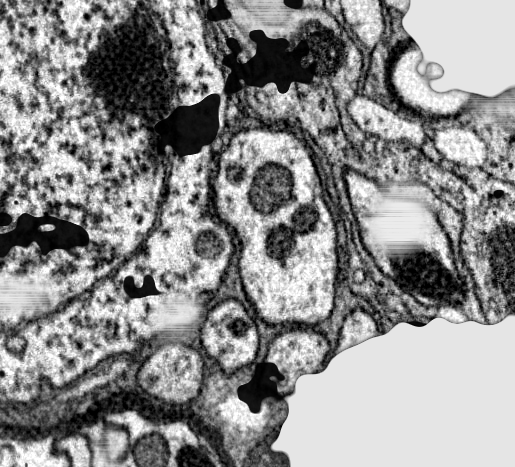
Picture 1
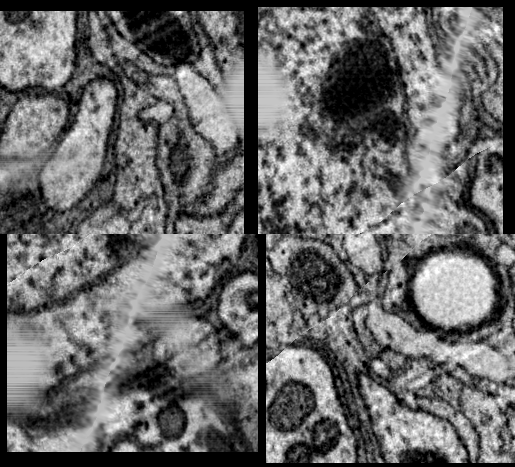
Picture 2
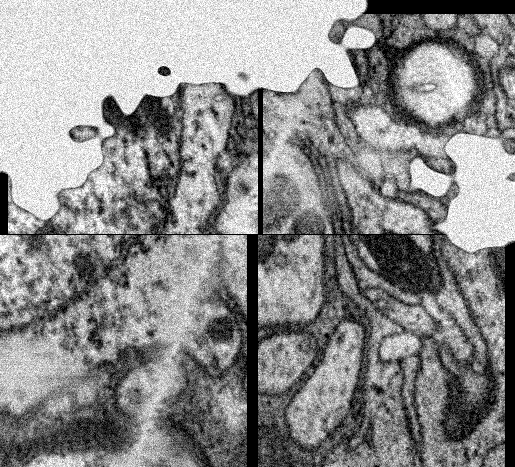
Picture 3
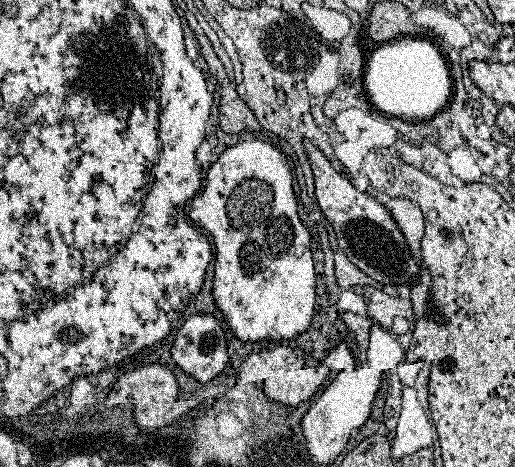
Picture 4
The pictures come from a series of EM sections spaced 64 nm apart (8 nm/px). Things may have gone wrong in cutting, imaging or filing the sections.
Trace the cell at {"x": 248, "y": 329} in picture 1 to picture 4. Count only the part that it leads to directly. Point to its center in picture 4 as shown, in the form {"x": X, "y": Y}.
{"x": 201, "y": 350}

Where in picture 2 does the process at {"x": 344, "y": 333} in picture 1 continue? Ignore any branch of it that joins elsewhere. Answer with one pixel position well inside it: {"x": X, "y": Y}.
{"x": 73, "y": 171}

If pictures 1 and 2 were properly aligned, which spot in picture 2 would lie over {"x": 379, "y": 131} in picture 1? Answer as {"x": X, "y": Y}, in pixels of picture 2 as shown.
{"x": 401, "y": 345}

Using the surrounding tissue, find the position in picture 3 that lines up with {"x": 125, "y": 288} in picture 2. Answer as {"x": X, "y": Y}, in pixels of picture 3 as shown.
{"x": 93, "y": 310}

